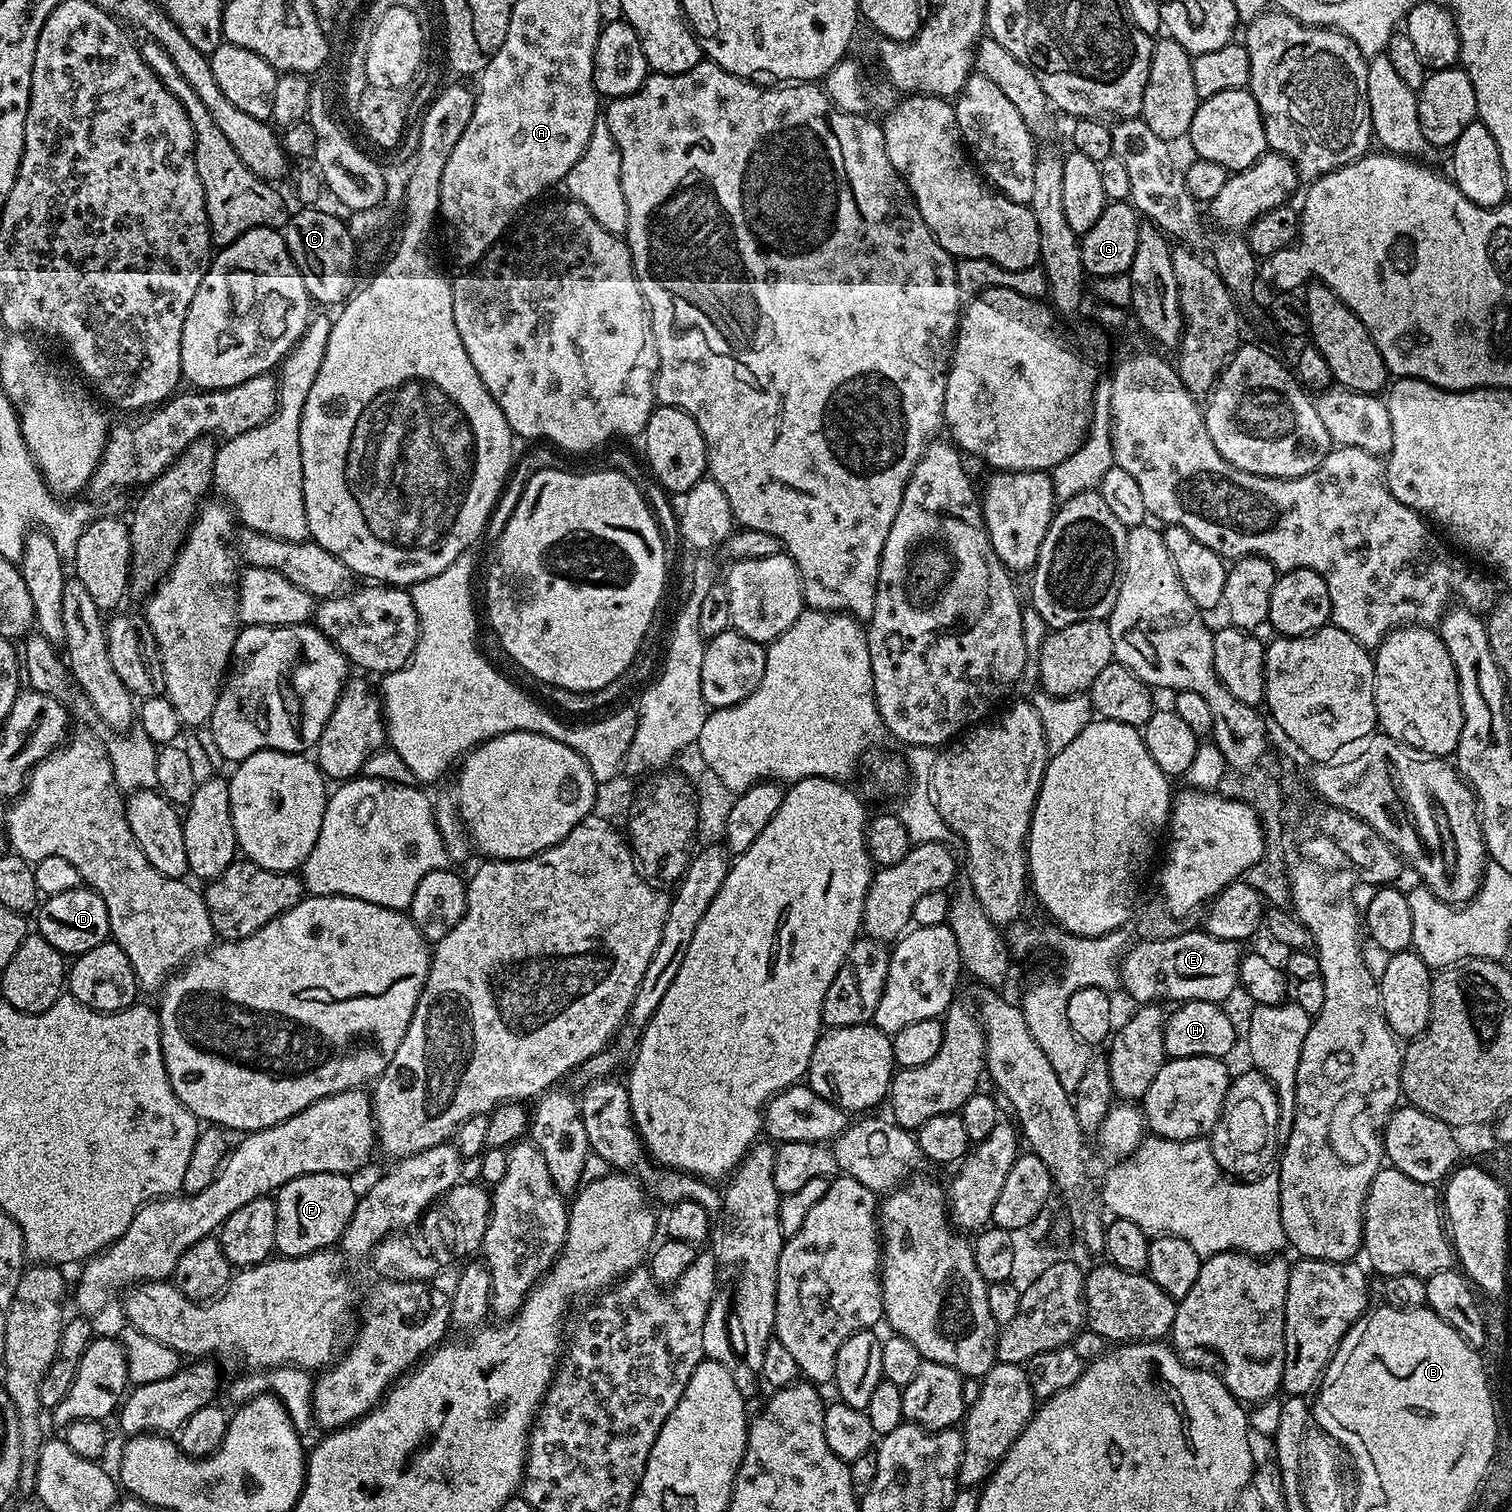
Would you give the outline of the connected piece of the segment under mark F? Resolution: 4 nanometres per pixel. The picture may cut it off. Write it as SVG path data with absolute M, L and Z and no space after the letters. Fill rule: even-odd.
M319 1172L295 1176L275 1193L276 1246L281 1257L305 1256L331 1249L346 1230L356 1209L358 1191L342 1172Z

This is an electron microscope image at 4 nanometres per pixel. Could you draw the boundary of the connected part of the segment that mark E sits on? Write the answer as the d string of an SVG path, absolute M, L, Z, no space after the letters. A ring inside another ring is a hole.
M1185 930L1180 936L1166 938L1162 941L1140 940L1133 943L1123 953L1122 967L1118 976L1122 981L1122 988L1129 992L1134 999L1140 1000L1141 1005L1153 1002L1164 1002L1160 1000L1205 1000L1211 1004L1220 1004L1227 1001L1228 995L1234 991L1239 983L1239 964L1242 957L1241 945L1235 940L1219 940L1209 934L1207 930L1192 932Z

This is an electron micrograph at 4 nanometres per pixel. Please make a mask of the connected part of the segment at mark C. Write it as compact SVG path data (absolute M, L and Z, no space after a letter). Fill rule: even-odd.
M304 206L301 212L293 211L282 235L292 260L306 282L306 290L313 301L340 306L354 291L352 279L356 276L357 241L351 236L347 223L332 212L323 212L319 206Z

